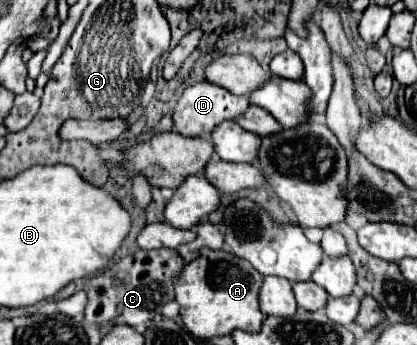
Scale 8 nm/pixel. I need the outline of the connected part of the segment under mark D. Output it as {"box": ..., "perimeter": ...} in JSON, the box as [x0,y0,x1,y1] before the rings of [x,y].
{"box":[174,81,248,137],"perimeter":[[[198,81],[192,83],[184,89],[182,97],[176,103],[174,109],[174,127],[180,135],[186,137],[200,137],[200,135],[208,135],[214,125],[218,125],[224,119],[234,119],[236,115],[240,115],[246,107],[248,107],[248,99],[246,97],[238,97],[232,95],[228,89],[220,87],[220,85],[212,85],[210,81]]]}

